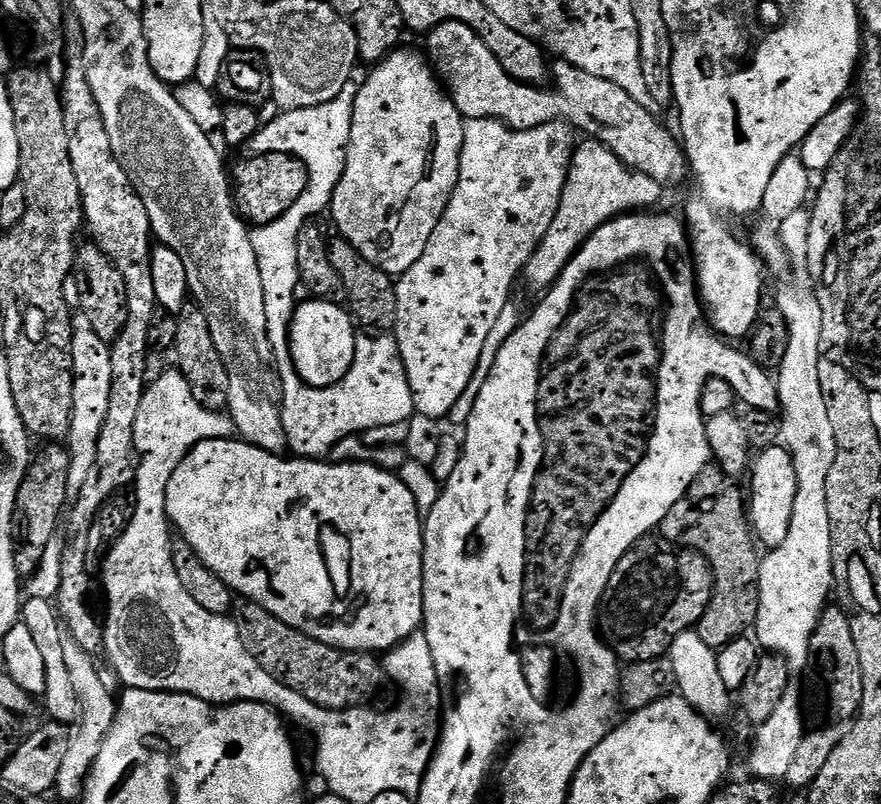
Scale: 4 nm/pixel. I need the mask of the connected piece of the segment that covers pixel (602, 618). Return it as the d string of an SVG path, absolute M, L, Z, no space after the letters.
M649 534L636 541L636 547L618 562L614 574L604 591L602 607L598 612L598 624L609 648L616 654L617 661L625 665L659 660L678 634L695 629L712 597L714 577L712 567L702 554L680 544L672 544L659 534Z

